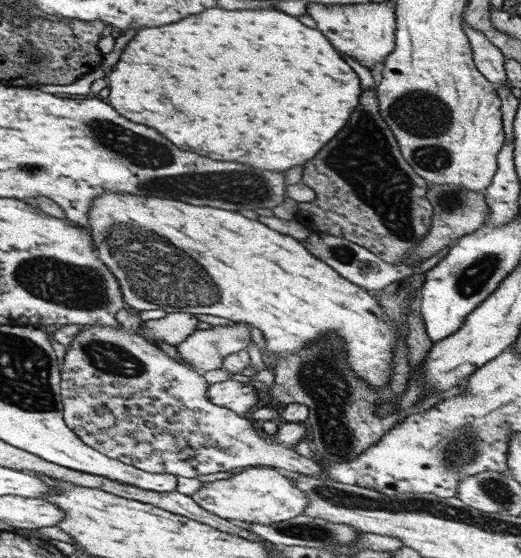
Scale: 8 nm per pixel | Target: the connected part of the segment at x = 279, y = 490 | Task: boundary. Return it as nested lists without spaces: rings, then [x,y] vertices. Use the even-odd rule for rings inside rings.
[[[257,467],[239,469],[234,476],[211,483],[202,483],[190,499],[216,517],[243,524],[270,525],[300,515],[307,506],[306,498],[276,469]]]

